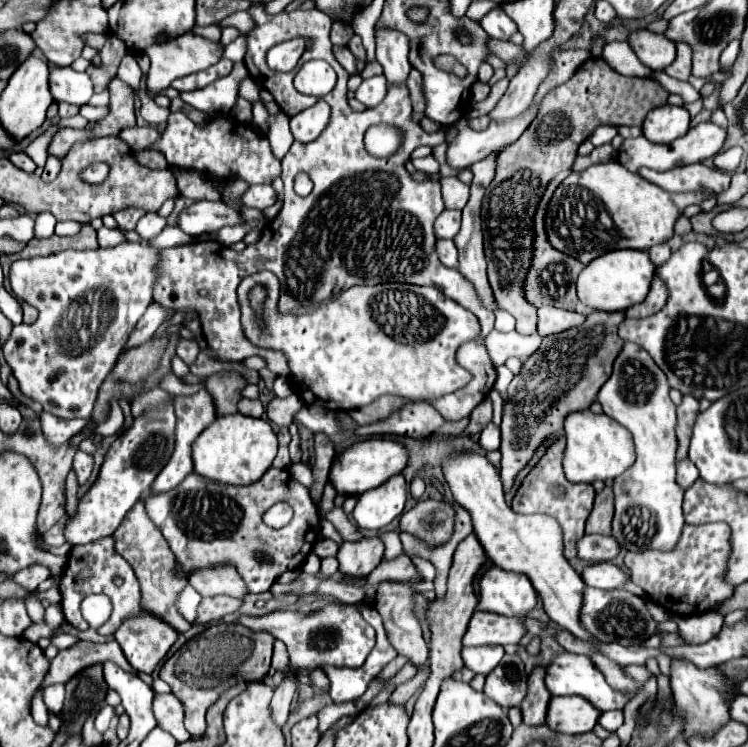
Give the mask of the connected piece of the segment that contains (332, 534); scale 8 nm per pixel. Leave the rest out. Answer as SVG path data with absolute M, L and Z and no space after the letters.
M322 519L320 521L320 533L324 538L329 538L335 541L338 546L340 546L344 540L338 533L338 531L334 528L334 526L327 520Z

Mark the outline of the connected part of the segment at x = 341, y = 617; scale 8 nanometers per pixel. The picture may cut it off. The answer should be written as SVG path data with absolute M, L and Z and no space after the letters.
M348 605L346 609L326 609L326 613L318 613L318 617L298 617L294 611L276 611L264 617L252 617L252 615L240 615L240 625L250 627L252 631L268 631L274 639L284 641L290 653L290 669L286 671L286 681L274 691L272 703L270 703L270 715L272 723L282 729L288 719L284 719L284 705L288 707L292 701L292 695L296 693L296 673L302 667L318 667L322 661L336 667L360 667L370 651L376 645L376 635L370 625L360 617L358 609L354 605Z

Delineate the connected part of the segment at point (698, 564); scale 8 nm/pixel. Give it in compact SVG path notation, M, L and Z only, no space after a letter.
M723 522L686 525L674 553L628 553L624 565L630 569L632 581L640 585L652 601L664 605L668 613L702 615L712 611L718 601L724 601L732 593L730 585L722 581L730 539L731 529Z

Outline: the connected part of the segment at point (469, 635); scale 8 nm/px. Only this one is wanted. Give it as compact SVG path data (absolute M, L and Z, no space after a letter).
M476 611L462 639L462 645L518 645L524 633L524 621L514 621L514 617L498 617L496 613Z

